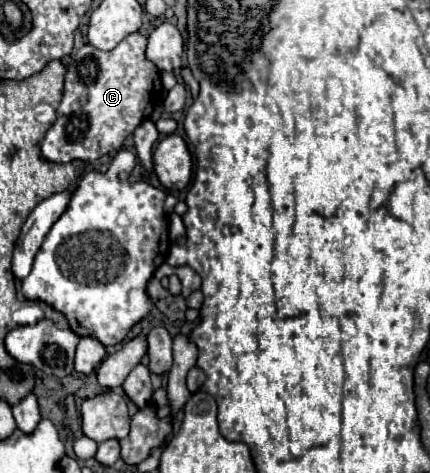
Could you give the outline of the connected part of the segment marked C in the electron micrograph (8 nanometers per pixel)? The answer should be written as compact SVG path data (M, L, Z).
M139 32L123 38L113 50L103 52L91 44L79 48L67 66L63 100L57 120L45 134L41 152L51 162L97 160L117 152L125 138L147 120L163 98L161 76L153 62L145 58L147 38Z

